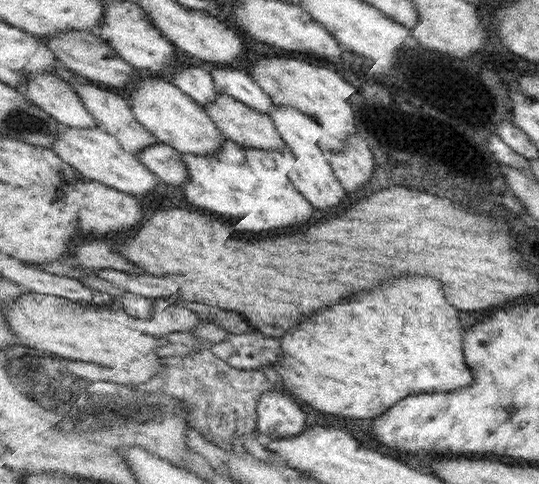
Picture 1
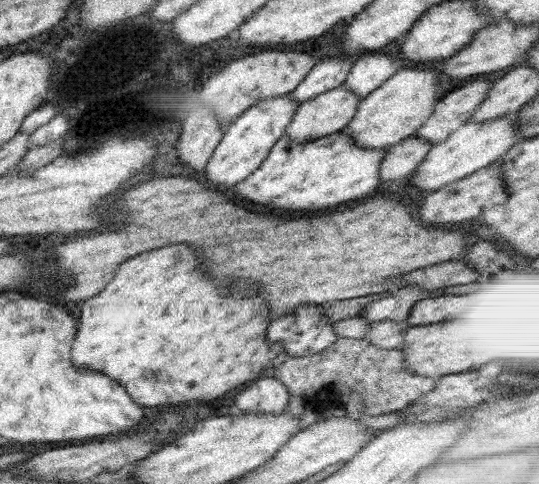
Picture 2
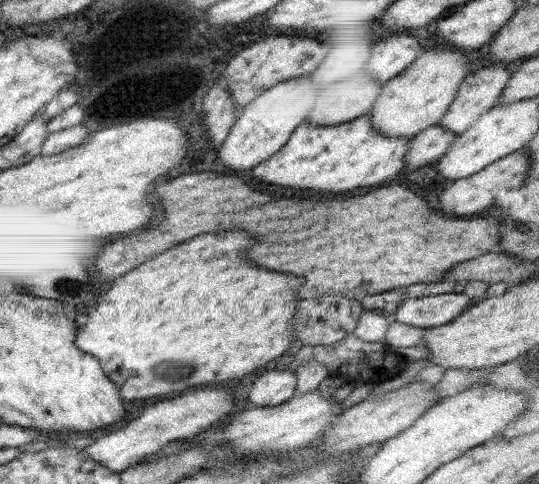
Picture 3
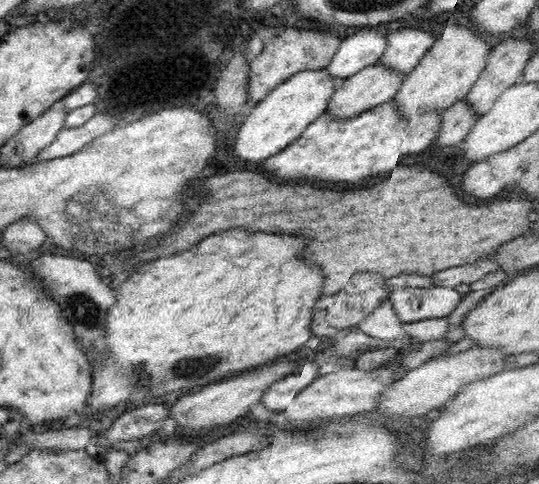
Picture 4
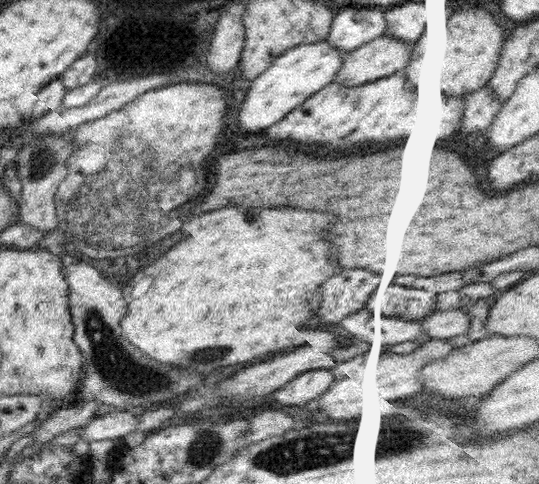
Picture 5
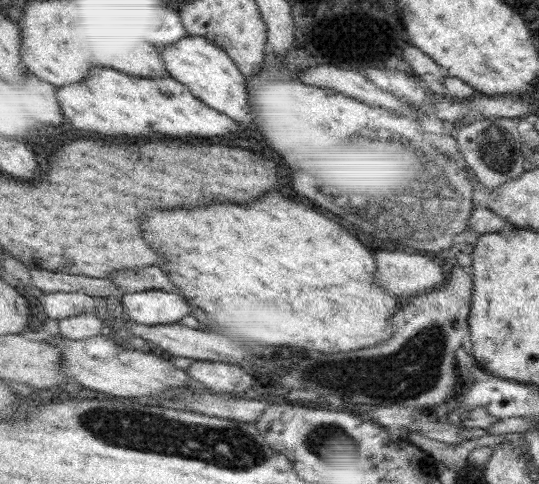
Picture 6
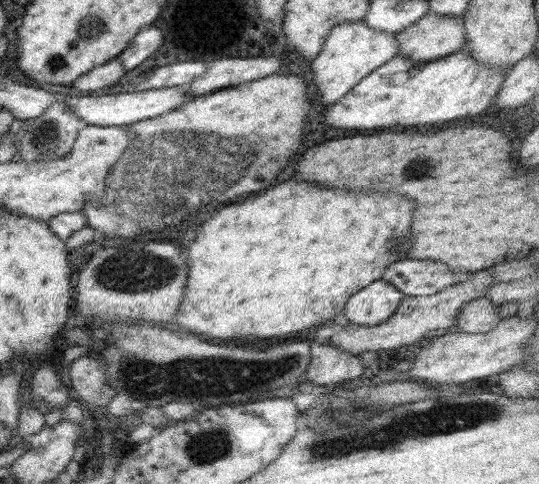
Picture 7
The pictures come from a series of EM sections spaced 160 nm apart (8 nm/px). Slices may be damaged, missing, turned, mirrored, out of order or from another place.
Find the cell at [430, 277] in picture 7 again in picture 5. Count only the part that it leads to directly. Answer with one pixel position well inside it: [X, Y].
[342, 295]

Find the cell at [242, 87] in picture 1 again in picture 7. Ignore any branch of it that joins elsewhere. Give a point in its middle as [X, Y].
[390, 12]

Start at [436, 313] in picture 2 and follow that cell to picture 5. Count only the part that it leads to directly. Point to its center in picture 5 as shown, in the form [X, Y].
[394, 301]

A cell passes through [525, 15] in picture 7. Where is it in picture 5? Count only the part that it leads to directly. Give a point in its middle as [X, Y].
[462, 60]

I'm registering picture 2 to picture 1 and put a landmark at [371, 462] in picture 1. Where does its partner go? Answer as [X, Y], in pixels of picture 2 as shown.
[161, 456]

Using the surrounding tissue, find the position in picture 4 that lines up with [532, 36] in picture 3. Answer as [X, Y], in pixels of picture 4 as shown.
[534, 29]

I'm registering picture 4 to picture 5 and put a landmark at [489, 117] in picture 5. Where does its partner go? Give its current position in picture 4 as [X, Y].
[488, 115]

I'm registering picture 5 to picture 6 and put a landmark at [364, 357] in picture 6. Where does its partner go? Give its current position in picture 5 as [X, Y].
[171, 362]

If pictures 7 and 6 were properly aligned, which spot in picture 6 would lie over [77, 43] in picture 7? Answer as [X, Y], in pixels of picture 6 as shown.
[461, 43]

